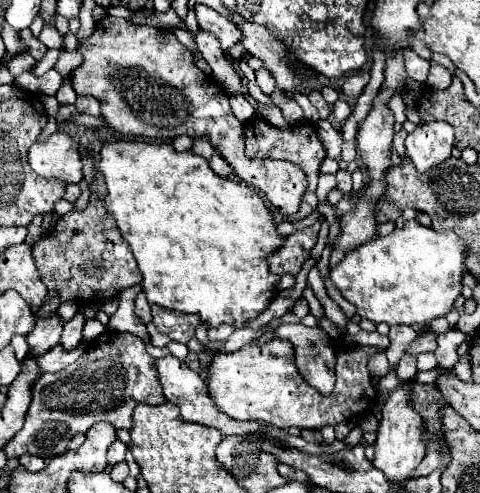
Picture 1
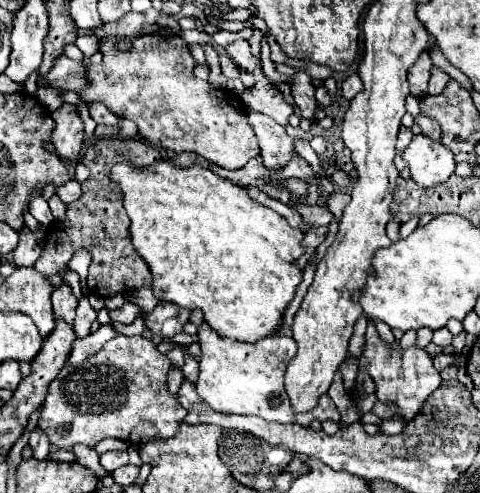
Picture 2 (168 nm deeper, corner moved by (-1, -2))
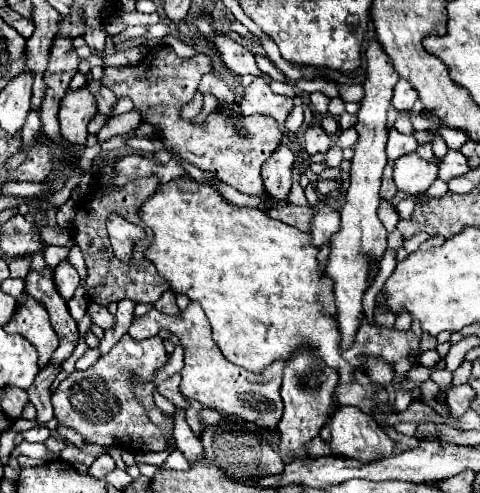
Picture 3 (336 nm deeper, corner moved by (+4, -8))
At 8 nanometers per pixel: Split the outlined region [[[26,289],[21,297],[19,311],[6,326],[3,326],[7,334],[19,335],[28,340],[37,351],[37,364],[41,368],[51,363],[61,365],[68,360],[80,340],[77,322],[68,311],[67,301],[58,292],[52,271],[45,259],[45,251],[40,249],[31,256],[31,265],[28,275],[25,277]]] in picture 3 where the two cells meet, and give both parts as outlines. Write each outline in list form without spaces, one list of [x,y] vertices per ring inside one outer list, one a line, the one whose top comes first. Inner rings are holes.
[[[40,249],[31,256],[31,265],[25,277],[25,293],[35,302],[42,304],[49,315],[50,325],[59,336],[59,345],[52,355],[51,364],[61,365],[68,360],[80,340],[77,322],[68,311],[67,301],[58,292],[52,271]]]
[[[26,293],[20,299],[19,311],[6,326],[3,326],[7,334],[19,335],[28,340],[37,351],[37,364],[41,368],[51,363],[52,355],[59,345],[59,336],[50,325],[46,308],[35,302]]]

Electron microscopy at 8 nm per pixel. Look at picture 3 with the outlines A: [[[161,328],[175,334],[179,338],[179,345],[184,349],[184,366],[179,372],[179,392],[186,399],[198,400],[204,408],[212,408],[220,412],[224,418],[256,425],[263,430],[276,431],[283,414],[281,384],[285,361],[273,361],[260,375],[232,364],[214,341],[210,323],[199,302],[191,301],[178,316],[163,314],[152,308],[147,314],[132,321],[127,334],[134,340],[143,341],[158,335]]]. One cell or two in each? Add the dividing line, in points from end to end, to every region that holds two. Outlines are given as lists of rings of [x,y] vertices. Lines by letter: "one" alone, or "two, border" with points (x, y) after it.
A: one

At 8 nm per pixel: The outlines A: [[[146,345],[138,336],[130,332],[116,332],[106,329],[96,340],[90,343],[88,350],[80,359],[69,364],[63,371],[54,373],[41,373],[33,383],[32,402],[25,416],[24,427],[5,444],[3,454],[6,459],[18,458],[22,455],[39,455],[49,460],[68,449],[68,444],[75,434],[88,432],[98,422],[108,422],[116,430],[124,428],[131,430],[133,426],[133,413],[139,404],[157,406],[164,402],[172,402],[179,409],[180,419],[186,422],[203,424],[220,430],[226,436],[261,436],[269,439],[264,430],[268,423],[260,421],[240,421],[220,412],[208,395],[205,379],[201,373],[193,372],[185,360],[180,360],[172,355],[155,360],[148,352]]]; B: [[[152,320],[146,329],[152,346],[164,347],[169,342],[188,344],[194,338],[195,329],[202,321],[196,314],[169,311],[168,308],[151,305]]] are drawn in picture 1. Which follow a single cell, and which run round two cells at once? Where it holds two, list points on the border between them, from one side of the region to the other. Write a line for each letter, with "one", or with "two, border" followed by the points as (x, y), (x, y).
A: two, border (156, 360), (155, 367), (158, 372), (158, 379), (163, 396), (167, 400)
B: one

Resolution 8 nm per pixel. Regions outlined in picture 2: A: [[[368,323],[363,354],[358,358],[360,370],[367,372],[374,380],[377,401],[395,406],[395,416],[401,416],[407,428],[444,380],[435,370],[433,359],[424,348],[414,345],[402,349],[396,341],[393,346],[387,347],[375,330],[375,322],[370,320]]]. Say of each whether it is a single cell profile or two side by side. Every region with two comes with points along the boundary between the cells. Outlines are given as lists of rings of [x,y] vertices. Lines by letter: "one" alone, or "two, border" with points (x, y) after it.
A: one

